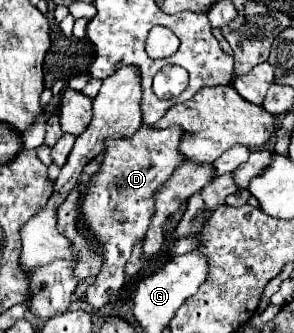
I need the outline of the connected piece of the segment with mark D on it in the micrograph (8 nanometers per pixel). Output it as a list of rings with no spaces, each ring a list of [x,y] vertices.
[[[141,125],[141,129],[133,137],[111,139],[107,143],[101,171],[93,175],[87,195],[81,203],[81,227],[87,227],[91,231],[105,255],[101,273],[85,293],[85,301],[93,309],[101,309],[109,301],[109,297],[121,289],[125,277],[125,261],[129,259],[133,245],[143,241],[147,233],[149,219],[153,215],[153,193],[181,165],[183,155],[177,147],[183,135],[185,133],[181,131],[181,127],[153,129],[149,125]]]

